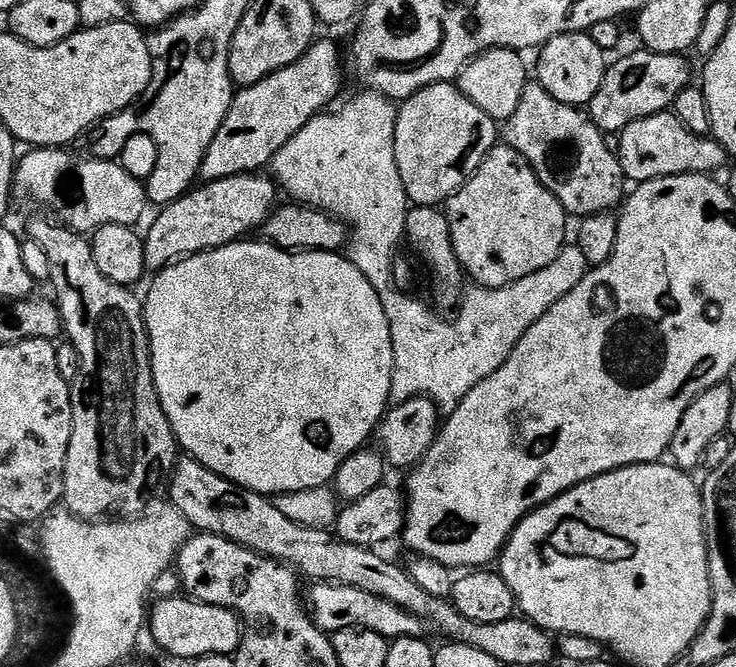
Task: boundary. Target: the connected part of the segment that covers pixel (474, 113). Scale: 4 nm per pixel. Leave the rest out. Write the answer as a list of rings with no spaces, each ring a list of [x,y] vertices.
[[[455,83],[431,84],[422,90],[415,92],[412,97],[403,101],[399,105],[396,113],[396,129],[394,130],[394,158],[398,162],[398,174],[402,178],[402,191],[413,205],[422,208],[431,208],[433,206],[443,205],[461,188],[469,178],[478,170],[478,166],[482,166],[482,162],[490,154],[490,150],[496,147],[498,143],[498,124],[490,118],[490,114],[482,114],[482,110],[478,110],[478,106],[474,106],[474,102],[470,102],[470,98],[466,98],[466,94],[460,92],[459,87]]]

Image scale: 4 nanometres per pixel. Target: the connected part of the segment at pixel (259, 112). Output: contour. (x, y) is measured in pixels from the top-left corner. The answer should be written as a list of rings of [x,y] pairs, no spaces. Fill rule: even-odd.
[[[320,38],[308,45],[306,54],[302,54],[298,62],[262,78],[262,82],[243,85],[233,95],[230,110],[222,126],[218,126],[210,150],[206,150],[199,179],[204,182],[221,180],[267,169],[274,154],[278,154],[278,150],[282,150],[306,122],[321,115],[331,105],[328,103],[339,94],[343,80],[339,46],[332,40]]]

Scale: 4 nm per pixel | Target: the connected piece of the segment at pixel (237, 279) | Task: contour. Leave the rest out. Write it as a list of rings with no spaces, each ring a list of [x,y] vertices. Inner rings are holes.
[[[237,242],[221,248],[186,256],[169,268],[161,268],[151,277],[148,297],[143,297],[144,325],[148,328],[148,346],[152,349],[152,377],[162,402],[162,410],[176,435],[177,445],[193,456],[206,470],[214,470],[222,478],[251,492],[275,498],[287,492],[314,490],[335,481],[342,462],[373,439],[392,400],[394,374],[394,342],[390,338],[390,322],[374,286],[340,252],[286,252],[267,242]]]

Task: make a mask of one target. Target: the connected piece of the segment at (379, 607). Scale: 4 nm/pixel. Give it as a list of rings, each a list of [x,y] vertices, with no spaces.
[[[316,582],[311,587],[312,593],[307,593],[306,604],[311,611],[312,620],[323,632],[331,634],[343,628],[365,628],[366,630],[374,630],[374,634],[382,634],[390,642],[403,636],[418,638],[425,635],[426,625],[422,618],[418,618],[413,612],[406,611],[402,606],[394,606],[394,602],[390,602],[378,594],[366,594],[366,590],[358,590],[349,584]]]

